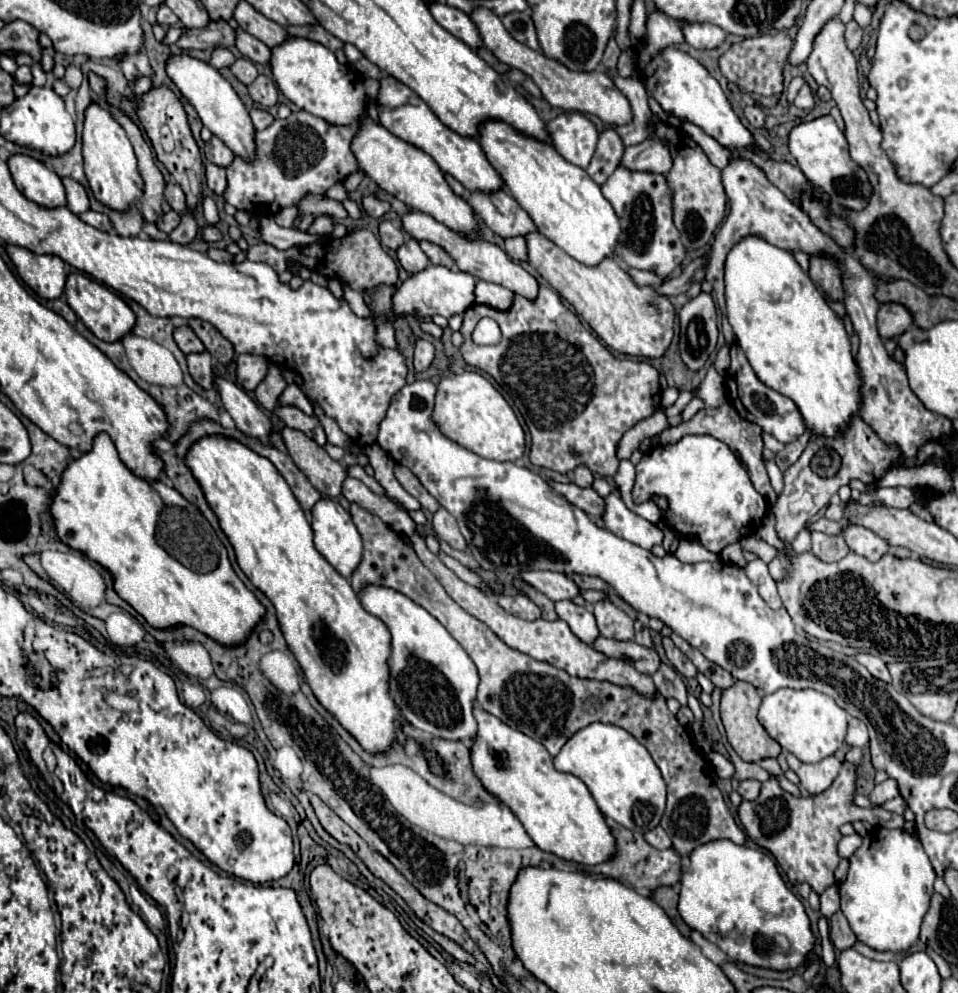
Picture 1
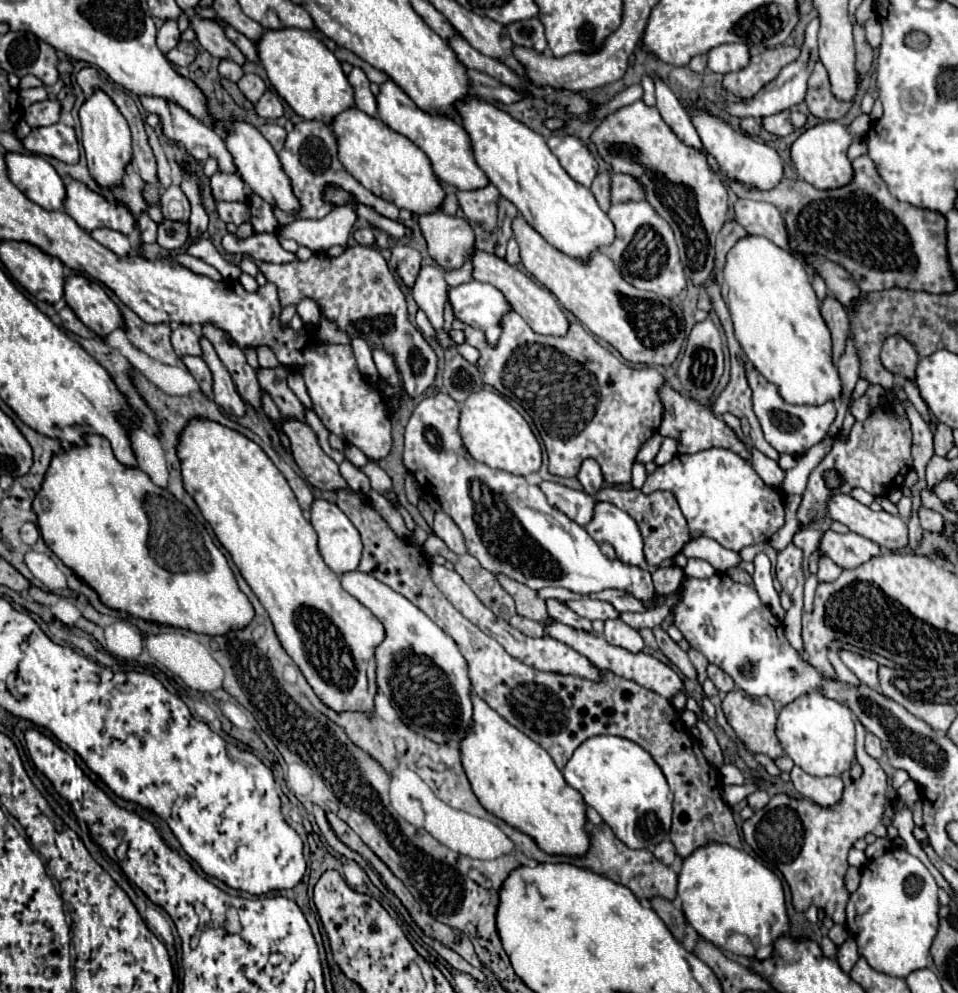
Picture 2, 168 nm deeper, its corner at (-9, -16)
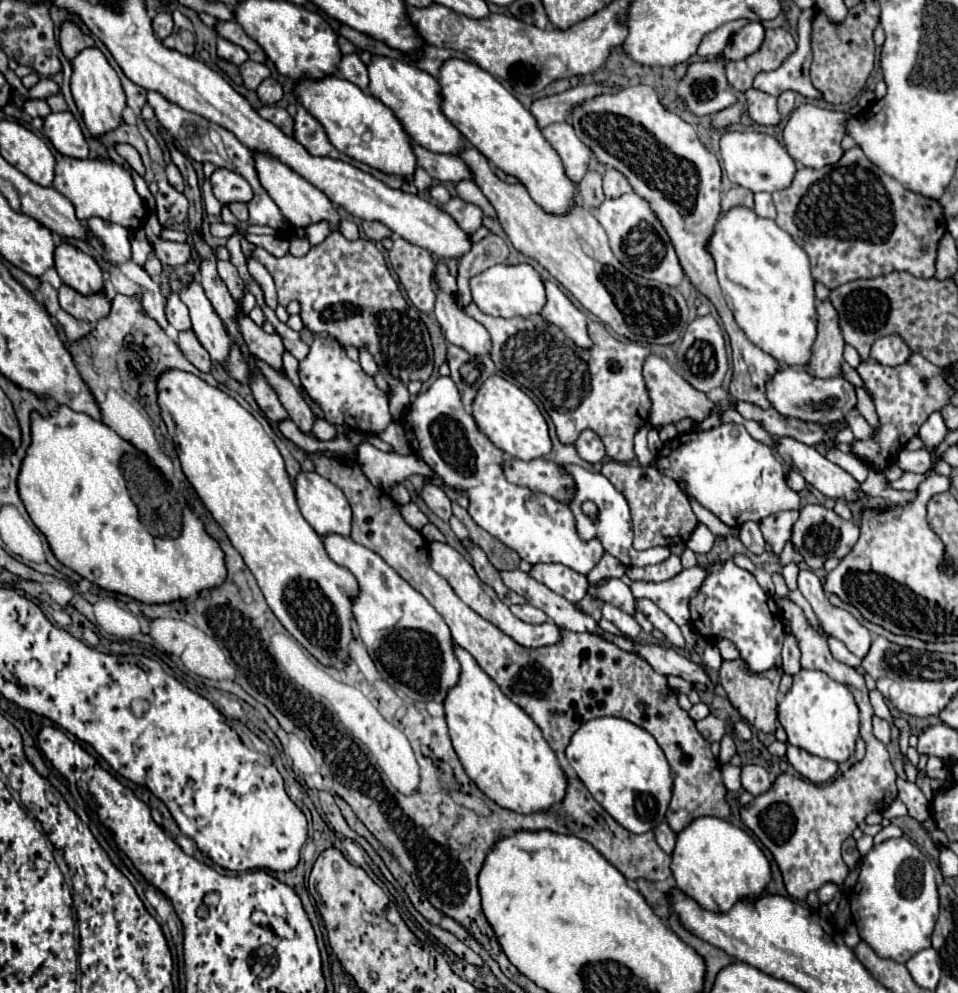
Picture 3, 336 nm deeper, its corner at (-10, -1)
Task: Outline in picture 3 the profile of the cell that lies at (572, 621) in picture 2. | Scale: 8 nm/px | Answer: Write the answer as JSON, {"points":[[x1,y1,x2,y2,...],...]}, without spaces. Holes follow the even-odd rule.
{"points":[[538,563,532,565,530,575,536,581,542,581,554,593,566,597,570,603,580,603,580,599,588,593,588,577,560,563]]}

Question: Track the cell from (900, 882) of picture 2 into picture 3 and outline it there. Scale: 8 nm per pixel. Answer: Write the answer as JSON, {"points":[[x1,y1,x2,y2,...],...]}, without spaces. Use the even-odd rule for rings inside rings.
{"points":[[906,837,888,839,880,845,874,845,872,851,864,857,858,883,854,885,852,891,852,919,858,927,862,941,872,945,872,949,876,949,880,957,906,963,912,955,930,947,930,935,938,919,938,891,936,891,934,875,936,873,934,873,932,859]]}

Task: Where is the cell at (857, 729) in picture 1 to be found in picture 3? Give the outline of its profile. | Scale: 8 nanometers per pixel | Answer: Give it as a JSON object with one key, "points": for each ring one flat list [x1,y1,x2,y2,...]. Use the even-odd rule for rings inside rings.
{"points":[[874,715,874,735,876,735,884,745,890,743,890,723,884,721,884,719,880,719,880,717,876,717,876,715]]}

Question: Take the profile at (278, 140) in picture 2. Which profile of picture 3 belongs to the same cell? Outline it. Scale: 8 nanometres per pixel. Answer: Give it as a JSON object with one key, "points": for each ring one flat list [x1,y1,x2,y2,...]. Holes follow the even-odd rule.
{"points":[[264,105,264,107,258,109,258,113,260,113,260,117,264,117,264,119,272,121,276,127,280,127,286,135,292,135,294,133,294,119,288,115,286,109,276,107,276,105,274,107]]}

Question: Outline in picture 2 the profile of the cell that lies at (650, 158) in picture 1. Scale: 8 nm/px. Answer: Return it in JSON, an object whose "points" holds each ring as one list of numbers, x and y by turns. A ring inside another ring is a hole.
{"points":[[613,174,611,180,611,202,625,202,625,200,643,200,645,190,643,184,631,174]]}

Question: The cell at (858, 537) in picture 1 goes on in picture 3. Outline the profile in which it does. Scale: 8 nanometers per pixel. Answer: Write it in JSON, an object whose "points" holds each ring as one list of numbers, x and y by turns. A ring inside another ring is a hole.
{"points":[[806,505,800,509,800,517,792,525,790,541,794,549,804,557,810,569,820,569,826,557,838,557,838,559,846,557,854,547,854,543,858,541,858,533,860,533,858,525,854,525,852,521,840,519,832,509,826,509,822,505]]}

